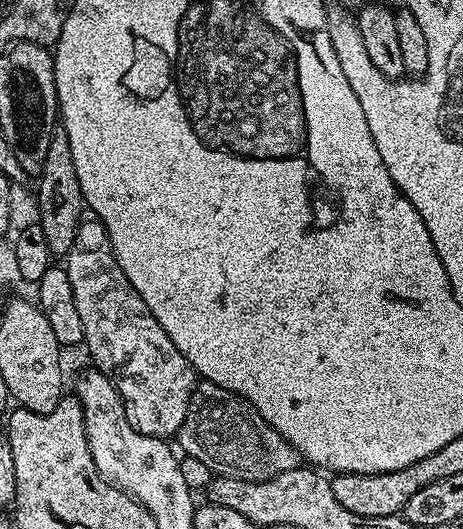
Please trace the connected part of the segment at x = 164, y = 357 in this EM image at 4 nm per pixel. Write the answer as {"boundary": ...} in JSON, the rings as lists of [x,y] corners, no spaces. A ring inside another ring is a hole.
{"boundary":[[[88,207],[81,213],[79,231],[75,231],[75,243],[71,243],[64,268],[71,279],[71,291],[75,291],[75,307],[83,322],[84,348],[89,348],[89,353],[93,356],[92,364],[111,379],[111,383],[125,400],[125,410],[127,419],[131,419],[131,427],[148,437],[176,438],[185,422],[189,400],[199,384],[199,378],[191,363],[183,359],[179,347],[171,343],[171,335],[167,335],[155,315],[151,315],[139,291],[135,291],[127,275],[123,275],[109,242],[107,227],[103,227],[99,215],[95,215],[95,211]]]}

